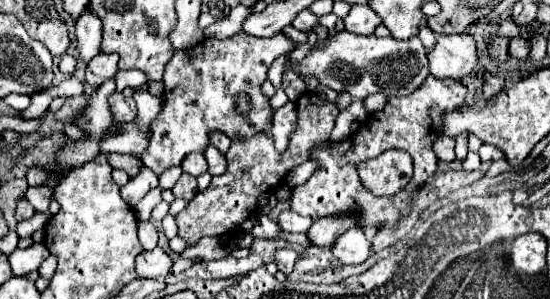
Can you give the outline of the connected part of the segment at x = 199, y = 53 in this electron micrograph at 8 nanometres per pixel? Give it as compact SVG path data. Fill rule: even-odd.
M282 31L272 35L270 39L216 39L210 37L206 43L198 43L196 47L190 47L188 51L176 51L174 57L166 63L166 73L164 73L164 105L160 115L152 121L152 137L148 143L148 149L142 153L142 163L156 175L162 175L168 167L180 165L182 159L188 153L204 153L206 147L210 145L210 133L212 131L222 131L230 139L250 139L256 133L266 131L272 125L274 119L274 109L270 105L270 99L262 93L262 83L268 79L268 69L270 65L280 57L288 55L294 49L294 41L286 37ZM236 93L248 93L252 101L252 111L248 117L236 117L234 113L234 95Z

